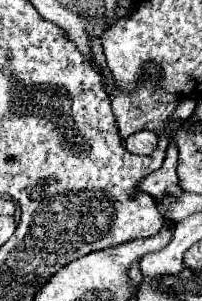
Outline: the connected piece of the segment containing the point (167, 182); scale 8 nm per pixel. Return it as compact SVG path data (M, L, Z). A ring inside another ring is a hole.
M170 143L168 149L166 149L164 165L160 167L160 171L156 171L148 179L144 179L140 183L140 189L144 189L144 192L154 195L156 199L160 199L164 195L180 197L184 193L184 189L178 185L180 179L178 179L176 167L178 167L178 149L176 149L174 143Z

